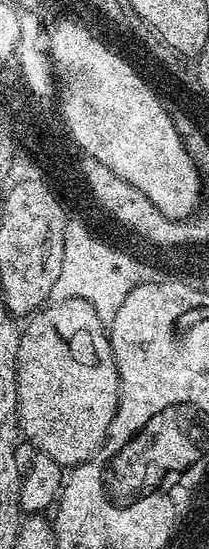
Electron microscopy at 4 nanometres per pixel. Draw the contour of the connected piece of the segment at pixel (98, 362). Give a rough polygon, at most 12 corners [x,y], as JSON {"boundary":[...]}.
{"boundary":[[84,299],[22,329],[18,427],[83,465],[118,410],[107,326]]}

